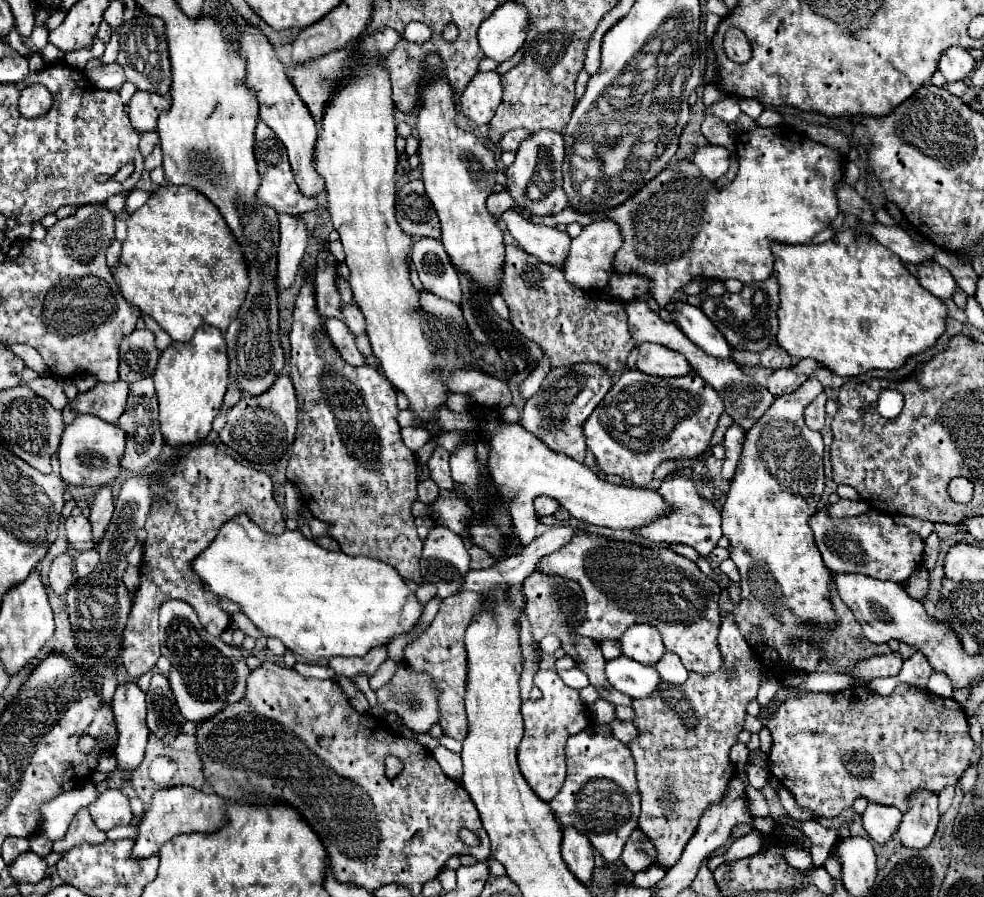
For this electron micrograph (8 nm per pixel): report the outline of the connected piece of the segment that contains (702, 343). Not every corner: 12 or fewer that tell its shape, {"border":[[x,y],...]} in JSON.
{"border":[[678,302],[672,316],[706,354],[730,358],[732,348],[700,308]]}

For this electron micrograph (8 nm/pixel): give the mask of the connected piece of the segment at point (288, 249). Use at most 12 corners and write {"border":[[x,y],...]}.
{"border":[[280,214],[278,288],[294,284],[308,232]]}

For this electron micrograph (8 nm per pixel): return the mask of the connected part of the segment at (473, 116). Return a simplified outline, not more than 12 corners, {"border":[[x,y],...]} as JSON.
{"border":[[478,72],[460,96],[462,112],[488,124],[502,102],[500,76]]}

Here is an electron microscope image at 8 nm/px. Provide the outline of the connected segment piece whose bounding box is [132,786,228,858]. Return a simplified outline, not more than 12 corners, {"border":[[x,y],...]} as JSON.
{"border":[[188,786],[156,792],[132,856],[182,832],[218,832],[226,800]]}

